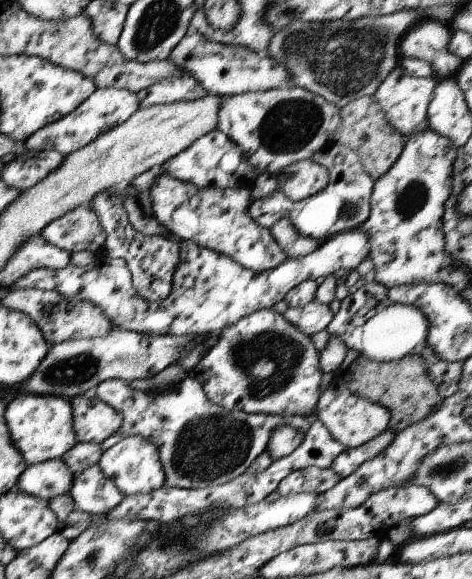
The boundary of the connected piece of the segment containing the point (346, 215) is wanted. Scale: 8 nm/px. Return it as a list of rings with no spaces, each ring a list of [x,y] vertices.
[[[336,141],[317,151],[311,159],[329,171],[329,182],[322,191],[305,200],[293,202],[276,189],[271,194],[252,201],[247,211],[249,216],[263,228],[270,230],[276,222],[290,220],[300,235],[323,243],[340,232],[360,228],[368,219],[375,179],[368,175],[357,151]]]

